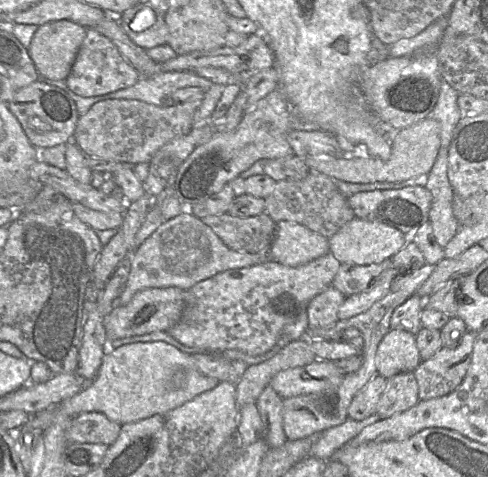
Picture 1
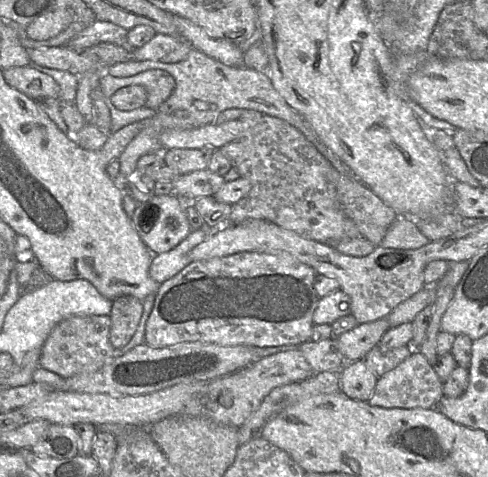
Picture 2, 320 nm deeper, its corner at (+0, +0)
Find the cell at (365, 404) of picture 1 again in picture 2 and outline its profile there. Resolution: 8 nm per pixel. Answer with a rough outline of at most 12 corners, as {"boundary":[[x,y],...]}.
{"boundary":[[363,359],[338,372],[340,392],[367,402],[378,377]]}

